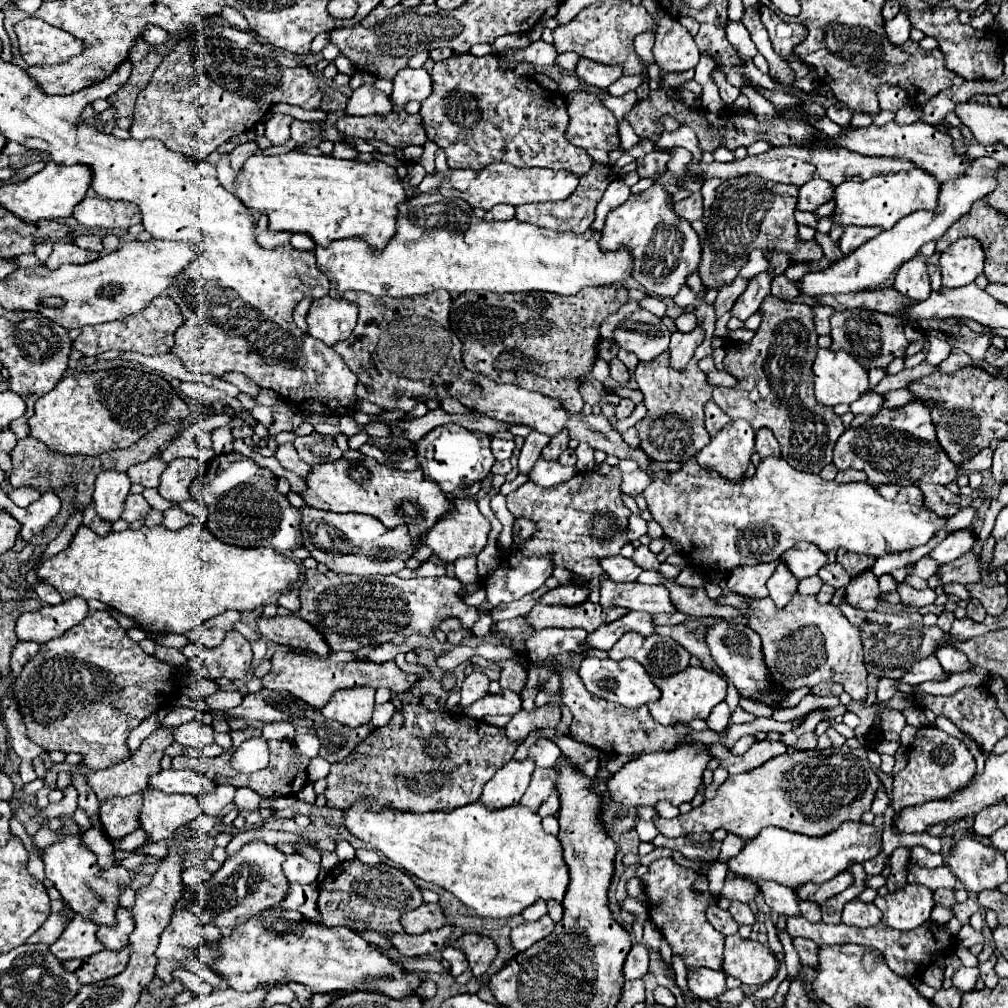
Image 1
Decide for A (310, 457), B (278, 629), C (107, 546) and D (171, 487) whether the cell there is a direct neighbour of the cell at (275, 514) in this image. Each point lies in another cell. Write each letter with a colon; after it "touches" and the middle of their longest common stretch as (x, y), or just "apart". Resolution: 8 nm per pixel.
A: apart
B: apart
C: touches (232, 544)
D: touches (190, 484)

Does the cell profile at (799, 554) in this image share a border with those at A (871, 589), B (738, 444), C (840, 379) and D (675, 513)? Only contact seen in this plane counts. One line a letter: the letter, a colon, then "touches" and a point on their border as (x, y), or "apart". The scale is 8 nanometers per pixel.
A: apart
B: apart
C: apart
D: touches (806, 541)

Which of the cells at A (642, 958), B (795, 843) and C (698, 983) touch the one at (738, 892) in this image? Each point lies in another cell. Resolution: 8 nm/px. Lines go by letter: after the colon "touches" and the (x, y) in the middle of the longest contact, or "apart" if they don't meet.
A: apart
B: touches (743, 877)
C: apart

